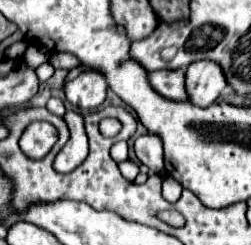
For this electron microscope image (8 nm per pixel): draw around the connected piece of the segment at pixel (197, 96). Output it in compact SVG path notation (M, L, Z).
M196 61L186 71L186 89L190 101L200 107L212 105L226 85L224 71L220 71L220 65L214 65L214 61Z

